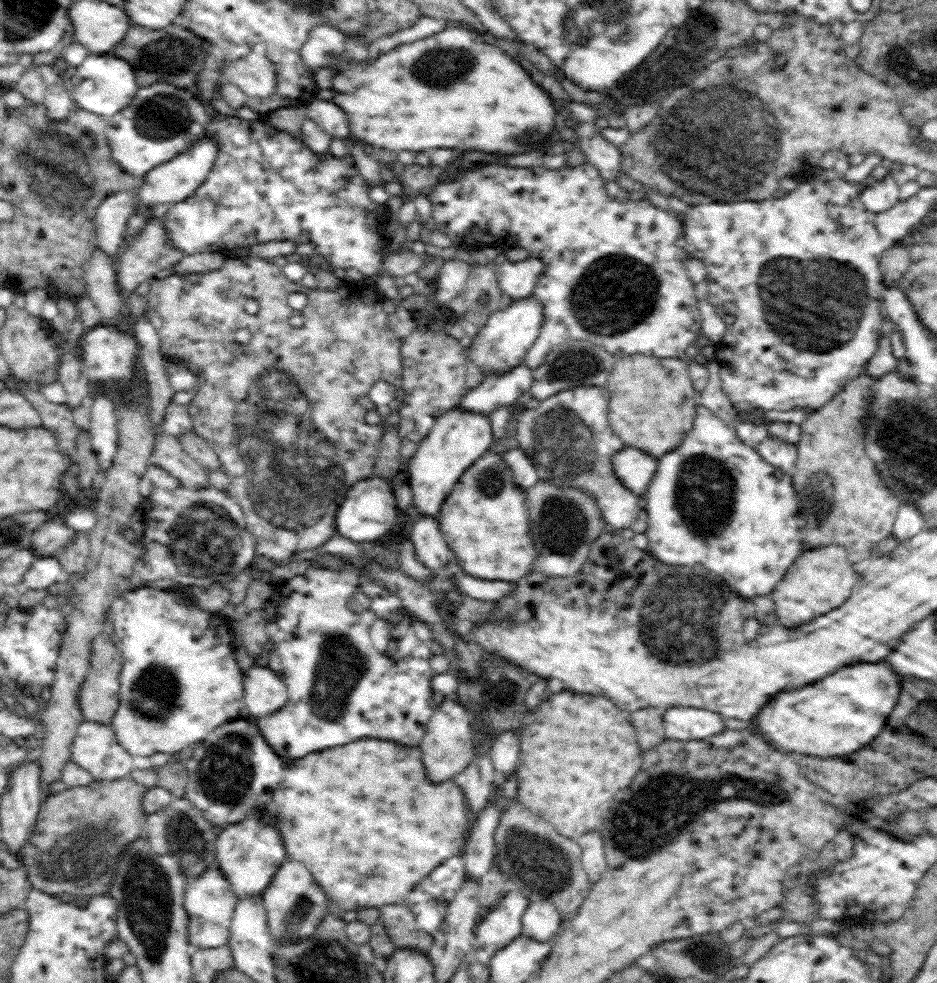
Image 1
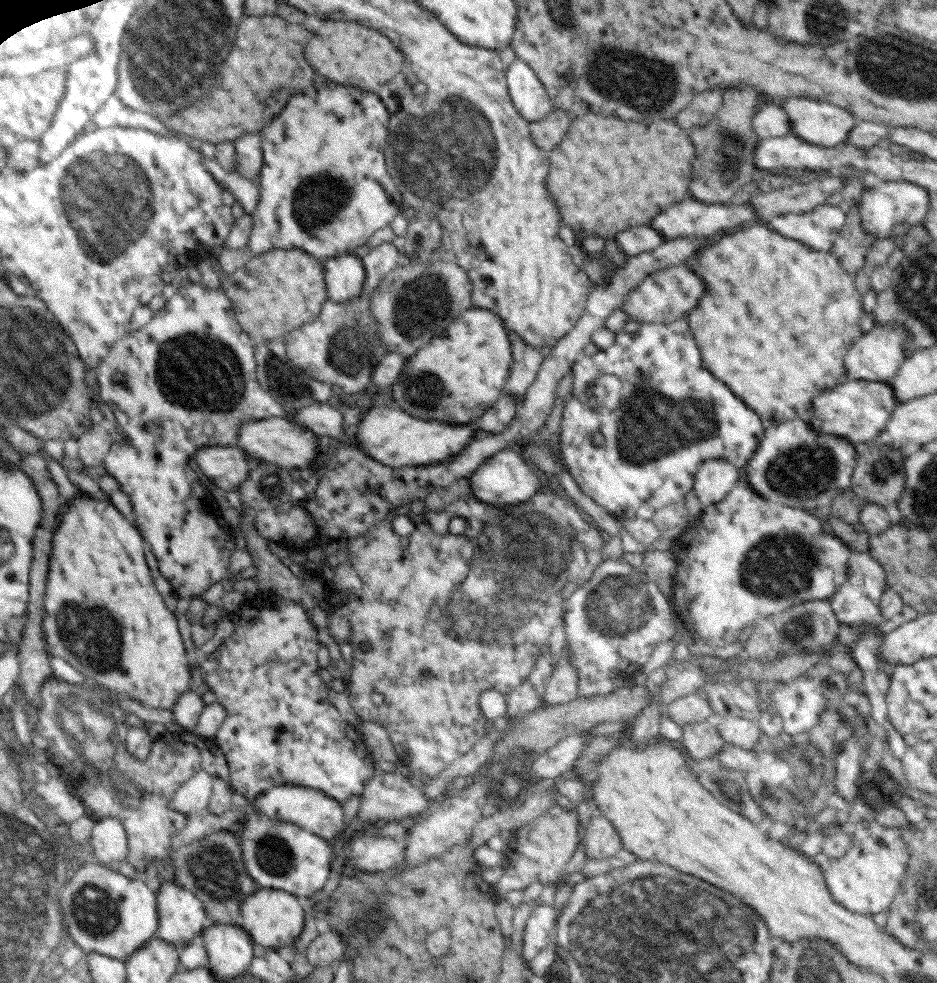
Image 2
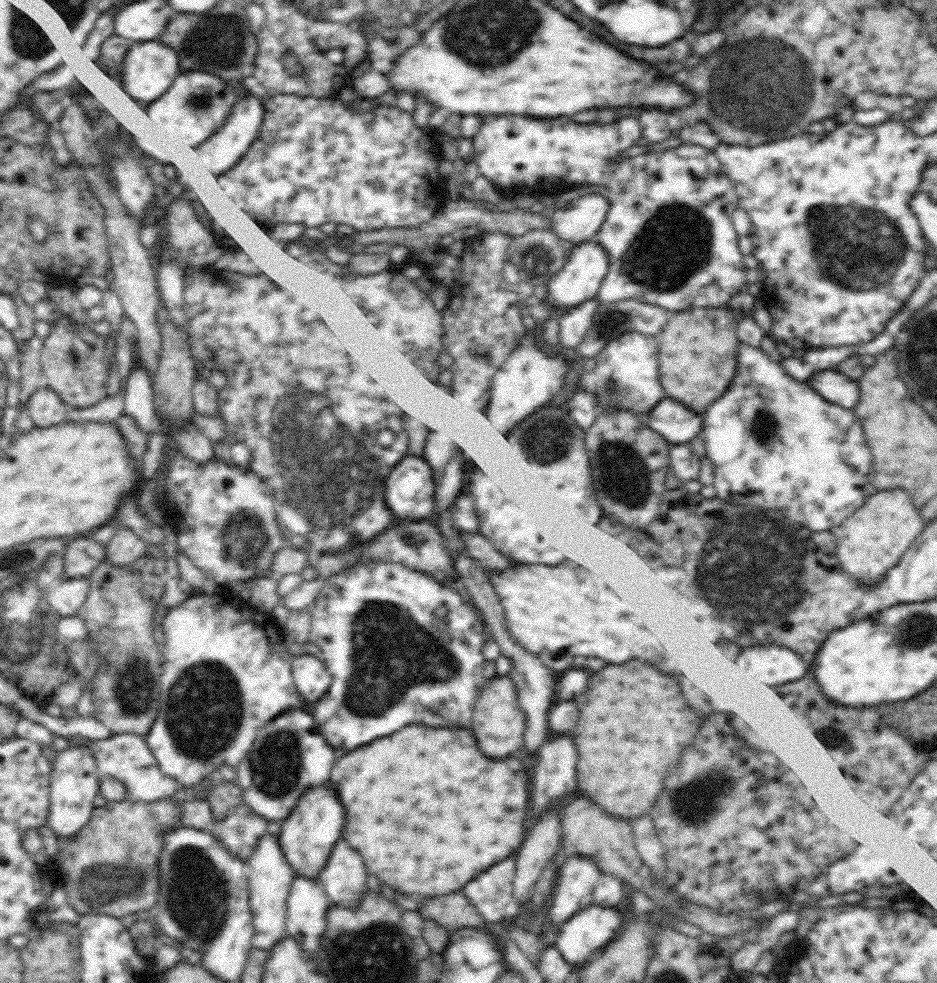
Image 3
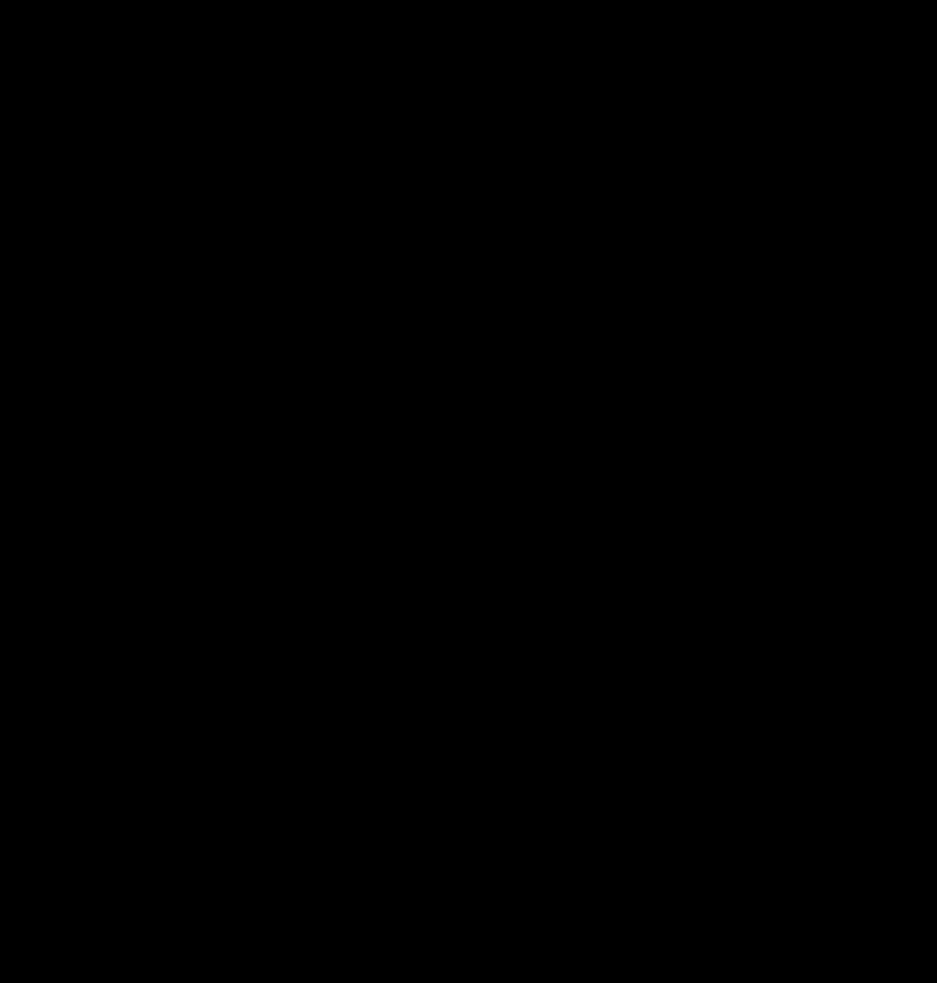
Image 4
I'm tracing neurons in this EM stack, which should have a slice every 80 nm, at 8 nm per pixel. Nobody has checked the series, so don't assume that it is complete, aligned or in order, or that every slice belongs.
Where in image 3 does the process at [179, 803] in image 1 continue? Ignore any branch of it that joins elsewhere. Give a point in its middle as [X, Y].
[238, 833]

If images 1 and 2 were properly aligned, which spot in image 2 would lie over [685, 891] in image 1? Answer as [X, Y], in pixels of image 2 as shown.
[676, 14]

